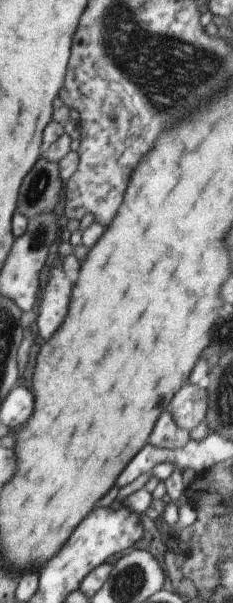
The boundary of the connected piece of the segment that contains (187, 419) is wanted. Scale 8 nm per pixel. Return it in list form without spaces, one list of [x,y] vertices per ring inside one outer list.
[[[189,383],[179,390],[175,402],[171,402],[170,412],[177,426],[190,432],[203,421],[207,408],[207,390]]]

